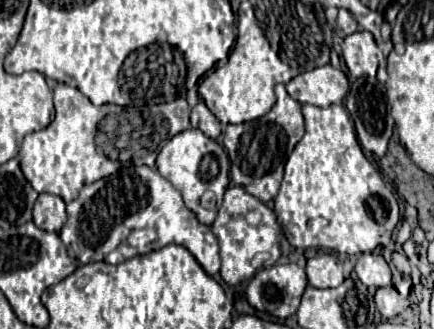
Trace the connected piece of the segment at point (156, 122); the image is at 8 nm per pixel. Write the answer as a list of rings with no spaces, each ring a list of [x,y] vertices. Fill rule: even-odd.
[[[57,84],[54,89],[53,101],[55,112],[57,112],[55,120],[45,130],[31,132],[31,134],[25,136],[25,140],[21,144],[21,150],[19,150],[19,162],[21,162],[23,174],[25,174],[27,182],[33,186],[33,190],[55,194],[55,196],[63,198],[65,202],[75,200],[79,190],[83,188],[83,184],[89,184],[89,182],[101,180],[101,178],[111,176],[111,174],[117,174],[121,169],[120,162],[139,164],[139,162],[143,162],[143,158],[148,157],[146,165],[153,167],[159,148],[163,148],[165,142],[169,142],[175,134],[191,128],[191,124],[189,124],[191,106],[182,96],[178,96],[171,102],[163,102],[159,106],[143,106],[143,108],[131,106],[131,108],[125,108],[125,106],[105,104],[103,108],[97,108],[77,88],[67,86],[67,84]],[[95,144],[97,144],[97,150],[101,150],[107,158],[117,158],[117,161],[107,160],[107,158],[99,156],[95,152]]]

